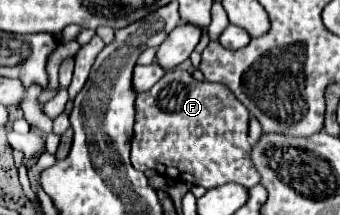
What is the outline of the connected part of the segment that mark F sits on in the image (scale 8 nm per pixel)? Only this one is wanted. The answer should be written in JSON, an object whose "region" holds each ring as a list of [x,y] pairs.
{"region":[[[175,68],[135,100],[131,164],[139,172],[155,170],[175,182],[203,188],[215,188],[229,182],[251,188],[259,182],[259,174],[247,160],[247,152],[251,150],[247,126],[247,108],[225,84],[193,84],[189,72]]]}

